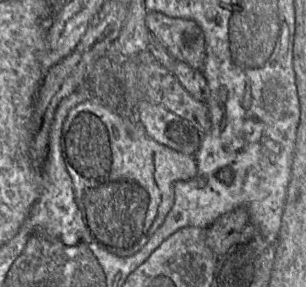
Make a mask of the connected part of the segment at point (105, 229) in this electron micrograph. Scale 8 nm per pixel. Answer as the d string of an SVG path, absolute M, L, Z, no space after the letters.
M95 96L68 112L60 144L75 200L90 236L100 247L119 257L137 253L149 241L174 205L175 184L197 175L195 156L175 151L150 138L136 117L136 110L127 107L120 115Z

